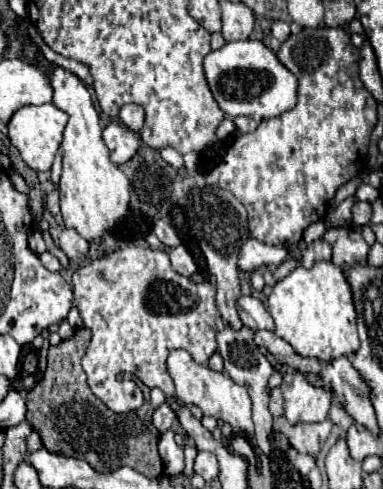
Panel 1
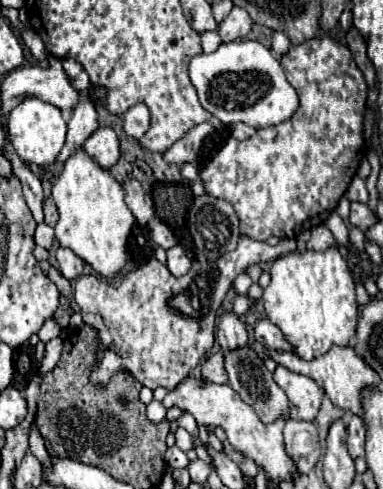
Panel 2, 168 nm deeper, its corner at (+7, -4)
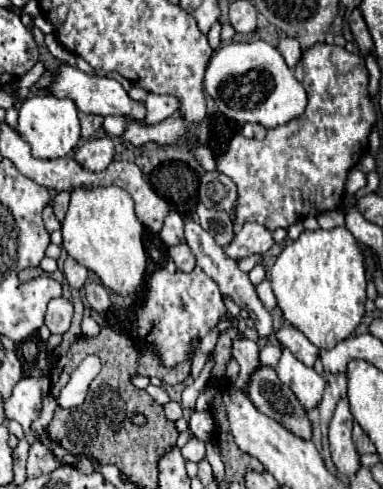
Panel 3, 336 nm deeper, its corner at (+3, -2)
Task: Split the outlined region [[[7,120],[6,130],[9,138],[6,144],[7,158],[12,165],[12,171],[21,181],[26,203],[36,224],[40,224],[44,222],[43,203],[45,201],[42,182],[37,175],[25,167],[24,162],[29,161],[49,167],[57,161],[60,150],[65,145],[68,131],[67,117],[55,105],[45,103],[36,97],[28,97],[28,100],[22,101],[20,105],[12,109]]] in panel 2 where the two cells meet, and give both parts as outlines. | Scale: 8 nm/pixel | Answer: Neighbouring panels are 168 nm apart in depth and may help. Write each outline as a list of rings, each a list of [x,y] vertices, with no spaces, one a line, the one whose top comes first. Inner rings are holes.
[[[28,97],[8,114],[7,134],[12,148],[23,162],[51,166],[57,161],[65,145],[68,131],[67,117],[58,107],[45,103],[36,97]]]
[[[11,142],[6,144],[6,152],[8,153],[8,161],[12,165],[12,171],[21,181],[26,203],[32,216],[34,216],[34,220],[36,220],[36,224],[44,222],[43,203],[45,198],[40,178],[25,167],[23,160],[20,160],[15,149],[12,148]]]

